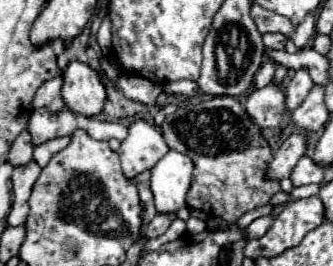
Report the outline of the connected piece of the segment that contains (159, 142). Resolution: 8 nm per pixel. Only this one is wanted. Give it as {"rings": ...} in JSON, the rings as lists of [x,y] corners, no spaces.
{"rings":[[[135,118],[129,124],[129,136],[119,148],[125,178],[133,180],[143,170],[153,168],[167,152],[169,146],[161,130],[157,130],[157,126],[145,118]]]}

